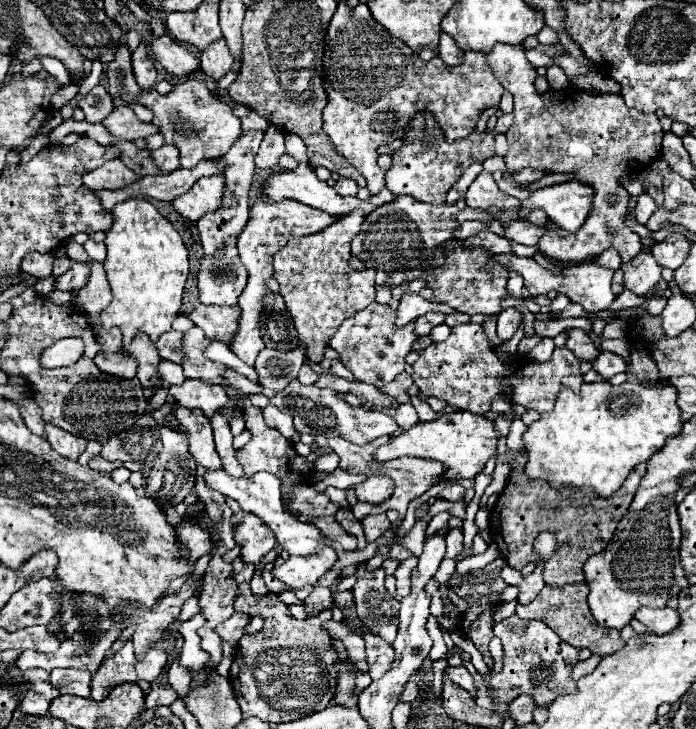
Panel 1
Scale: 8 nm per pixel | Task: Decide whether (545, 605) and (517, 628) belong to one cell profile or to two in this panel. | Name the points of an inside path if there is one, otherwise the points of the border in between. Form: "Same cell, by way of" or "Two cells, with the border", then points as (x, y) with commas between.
Two cells, with the border (515, 613), (523, 619), (541, 620), (564, 642), (580, 649)

